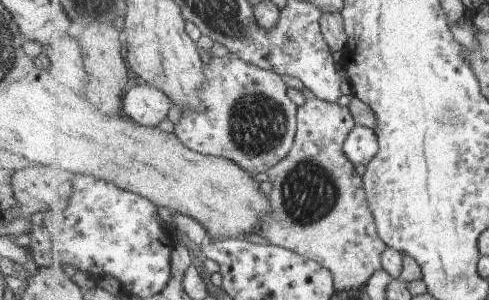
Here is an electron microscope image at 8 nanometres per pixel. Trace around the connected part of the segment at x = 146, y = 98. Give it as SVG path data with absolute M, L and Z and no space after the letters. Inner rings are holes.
M144 83L124 93L121 107L123 114L136 124L156 127L167 118L171 102L162 90Z

